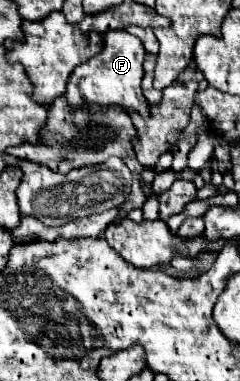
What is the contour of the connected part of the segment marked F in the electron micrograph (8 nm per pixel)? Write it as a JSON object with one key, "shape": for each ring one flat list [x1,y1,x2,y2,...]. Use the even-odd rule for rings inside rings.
{"shape":[[125,30,107,32,103,34,103,40,103,50,73,70,67,82,67,102,71,106,81,106,81,102,93,102,93,106,121,106,125,110,139,112,143,118,149,118,151,106,141,90,145,60,143,42]]}

